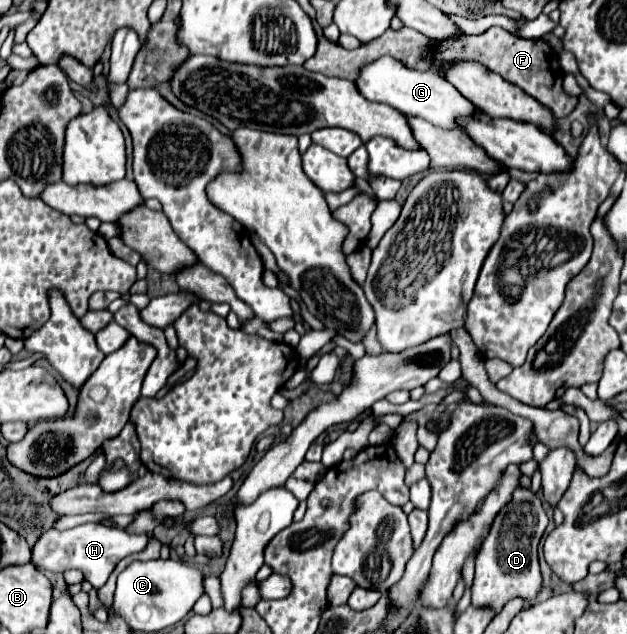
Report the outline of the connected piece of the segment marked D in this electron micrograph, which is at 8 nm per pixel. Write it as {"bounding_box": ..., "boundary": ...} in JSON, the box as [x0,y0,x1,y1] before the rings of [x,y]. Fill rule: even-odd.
{"bounding_box":[473,486,547,612],"boundary":[[[517,486],[513,492],[513,498],[509,504],[537,504],[537,524],[535,518],[529,522],[527,518],[521,518],[515,522],[515,514],[511,514],[511,506],[505,506],[491,524],[491,530],[481,546],[481,552],[477,556],[475,566],[475,580],[473,580],[473,604],[475,606],[491,606],[499,612],[503,604],[511,596],[523,596],[523,600],[533,600],[541,590],[541,572],[537,562],[537,546],[539,540],[547,528],[547,514],[543,510],[541,500],[533,494],[531,488]]]}

